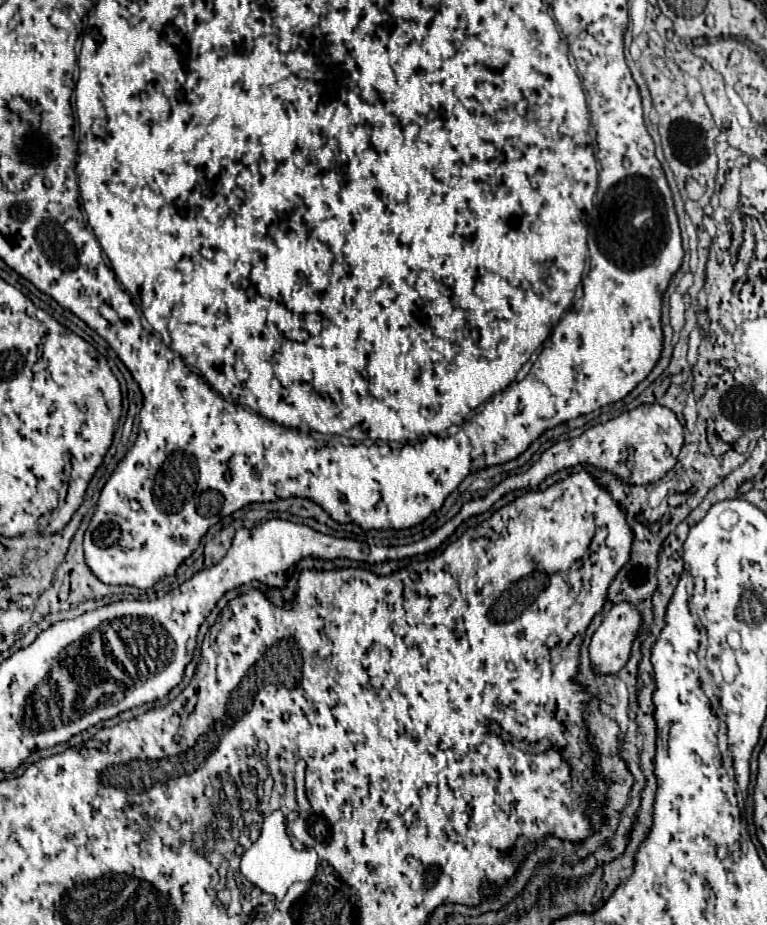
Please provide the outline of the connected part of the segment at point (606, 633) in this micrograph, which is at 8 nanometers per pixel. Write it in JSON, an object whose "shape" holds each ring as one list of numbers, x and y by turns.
{"shape":[[630,602,614,604,590,640,588,652,592,670,602,676,616,674,630,658,638,628,640,610]]}

